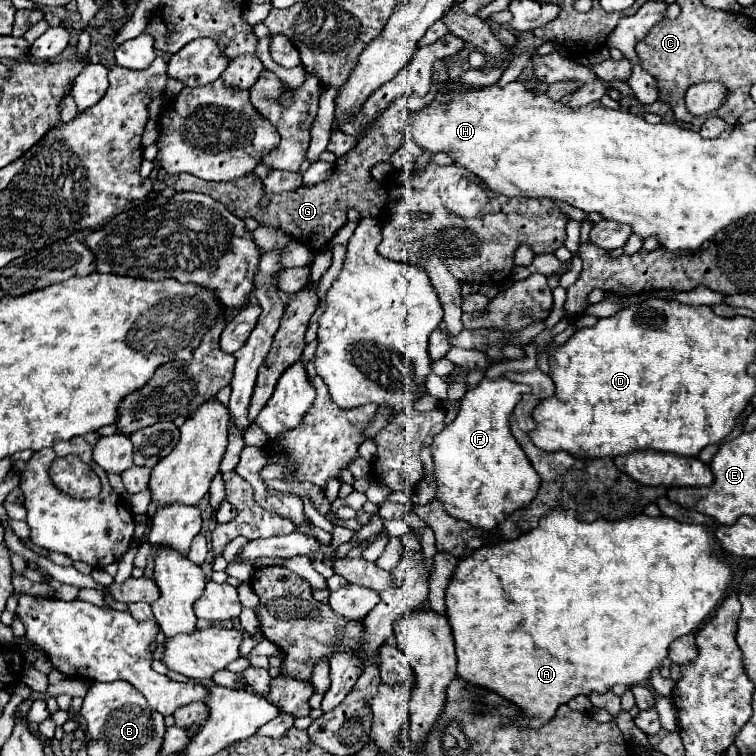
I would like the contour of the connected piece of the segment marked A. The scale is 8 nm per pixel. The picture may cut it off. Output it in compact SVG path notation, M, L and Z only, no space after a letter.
M554 508L546 516L540 518L538 528L522 534L516 540L510 542L498 542L498 544L484 544L466 558L458 560L458 566L450 578L450 584L446 588L446 616L452 626L454 642L456 642L456 656L458 656L458 676L466 680L468 684L488 688L496 694L500 694L504 700L516 704L520 708L520 716L516 724L522 724L526 728L540 728L542 724L550 722L558 710L558 706L566 704L578 694L590 696L592 692L604 694L614 684L626 684L634 686L650 678L650 672L660 666L660 662L668 656L668 646L688 632L694 632L720 604L720 596L726 592L732 570L726 562L726 552L714 554L714 542L712 542L714 528L698 526L698 524L686 524L678 522L674 518L650 518L646 514L620 520L620 522L606 522L606 520L594 520L594 522L580 522L576 520L576 512L572 510L560 510Z

